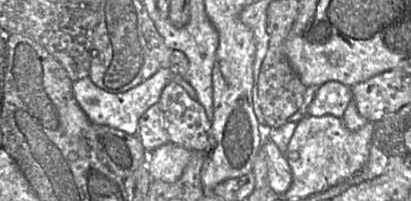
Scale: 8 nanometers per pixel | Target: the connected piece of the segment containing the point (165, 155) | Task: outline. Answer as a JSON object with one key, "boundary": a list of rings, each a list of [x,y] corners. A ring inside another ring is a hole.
{"boundary":[[[168,142],[148,153],[146,166],[152,180],[174,183],[182,175],[192,151]]]}

